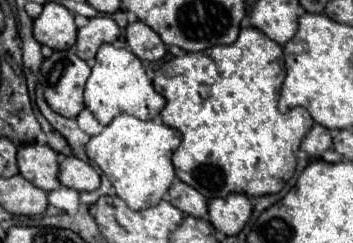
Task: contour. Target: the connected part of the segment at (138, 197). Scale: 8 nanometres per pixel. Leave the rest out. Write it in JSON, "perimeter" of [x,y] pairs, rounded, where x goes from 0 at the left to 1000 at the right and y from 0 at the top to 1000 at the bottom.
{"perimeter":[[[340,469],[295,519],[289,551],[255,568],[244,593],[244,634],[306,724],[329,807],[340,807],[374,864],[402,864],[442,848],[476,790],[499,724],[482,642],[510,584],[510,543],[470,510],[431,494],[408,502],[368,469]]]}

